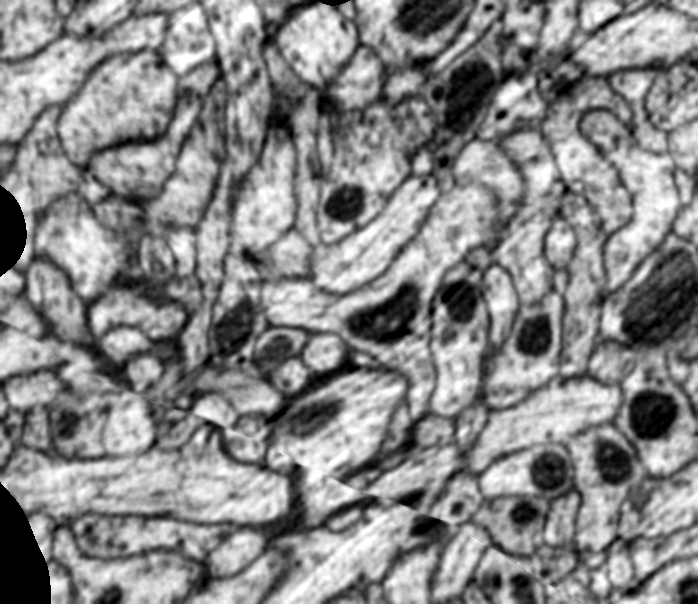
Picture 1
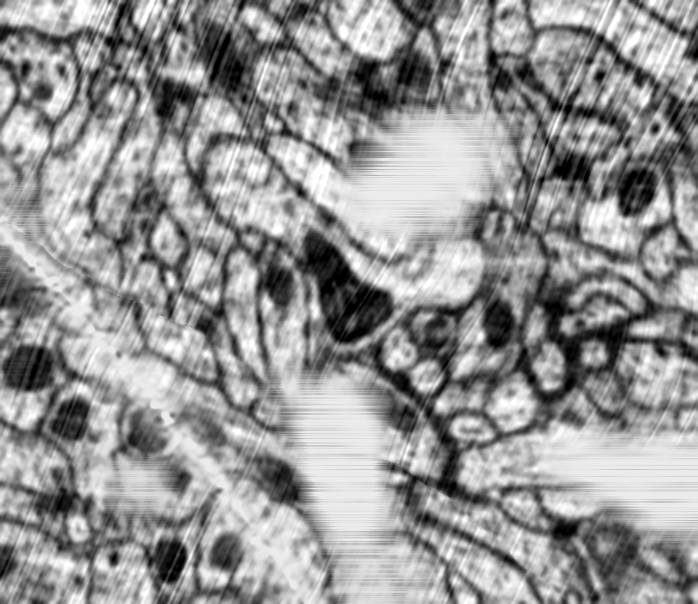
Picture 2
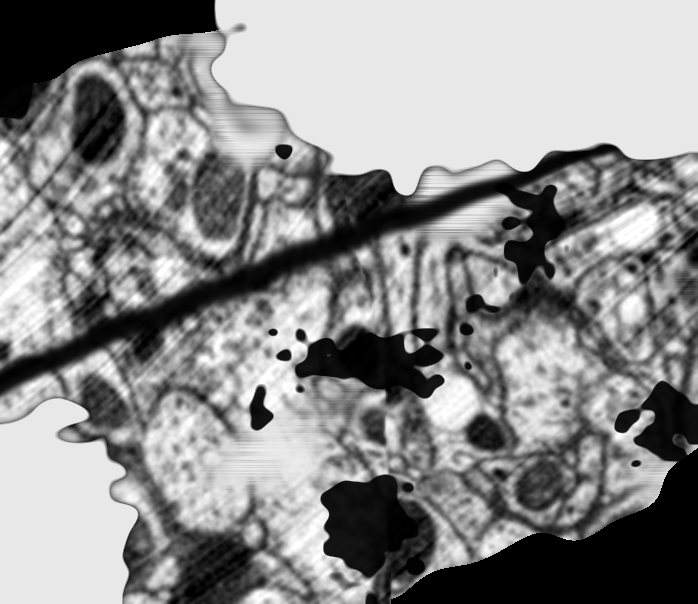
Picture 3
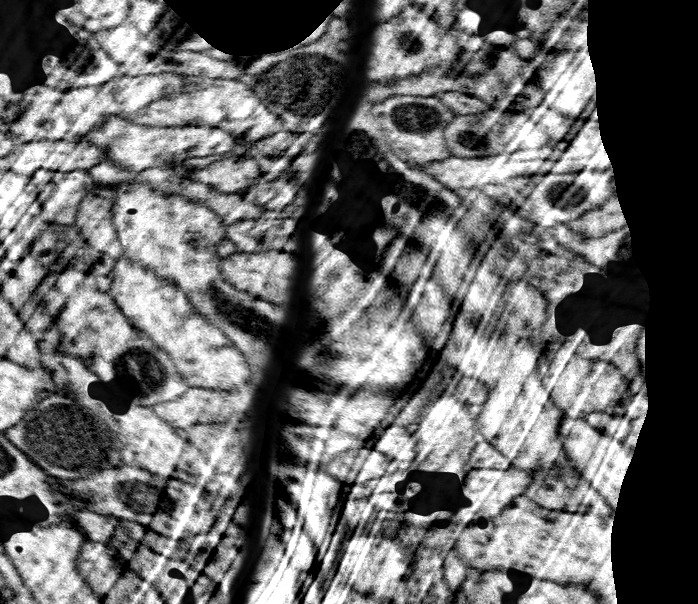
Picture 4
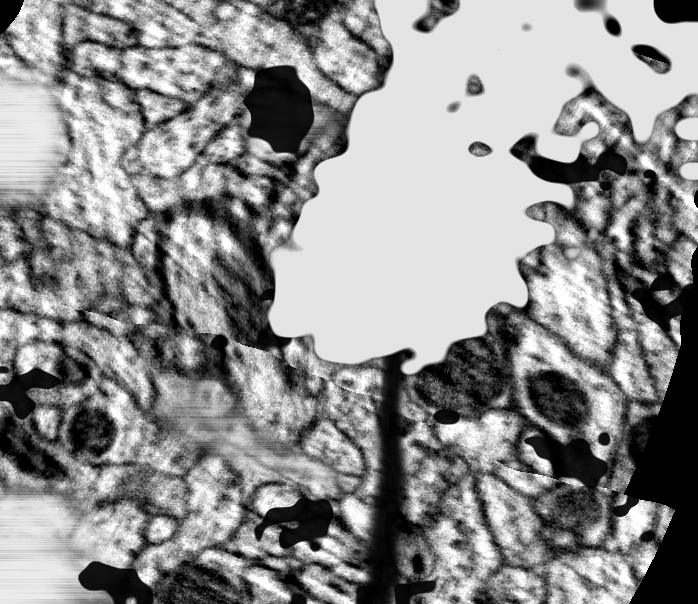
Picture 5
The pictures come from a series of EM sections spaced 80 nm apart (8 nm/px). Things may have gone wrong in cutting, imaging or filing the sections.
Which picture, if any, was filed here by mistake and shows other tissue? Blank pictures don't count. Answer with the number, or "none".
3

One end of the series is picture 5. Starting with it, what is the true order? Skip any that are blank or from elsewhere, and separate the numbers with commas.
5, 4, 2, 1

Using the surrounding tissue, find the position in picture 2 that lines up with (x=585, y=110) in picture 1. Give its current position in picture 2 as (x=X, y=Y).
(x=129, y=80)

